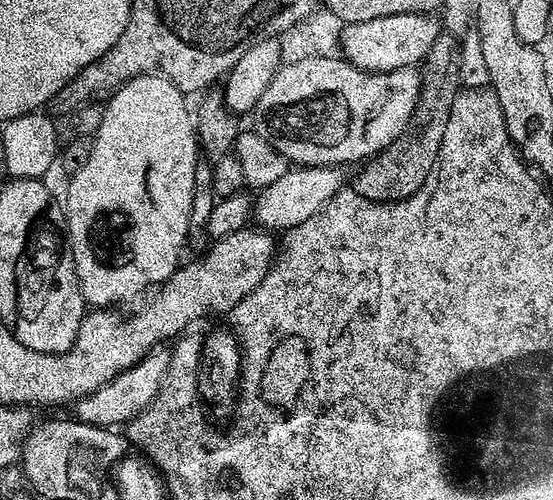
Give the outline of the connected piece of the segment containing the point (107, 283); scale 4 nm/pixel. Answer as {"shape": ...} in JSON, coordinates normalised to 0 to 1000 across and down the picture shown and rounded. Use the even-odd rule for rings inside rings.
{"shape":[[[277,146],[273,150],[259,150],[255,148],[248,158],[239,158],[228,170],[221,170],[204,190],[197,190],[192,204],[186,208],[188,232],[184,234],[184,246],[177,250],[177,258],[174,260],[174,268],[166,278],[166,296],[163,298],[163,322],[156,322],[156,330],[148,330],[148,338],[141,338],[139,342],[128,344],[127,356],[130,358],[123,366],[123,400],[114,400],[112,420],[116,424],[116,434],[119,440],[119,468],[123,474],[123,490],[130,498],[130,512],[134,514],[134,530],[137,532],[137,544],[141,546],[141,554],[145,556],[145,576],[152,580],[152,596],[157,600],[161,608],[168,616],[174,618],[195,618],[204,610],[203,606],[224,606],[230,598],[239,598],[244,590],[253,590],[259,586],[266,574],[280,576],[284,570],[295,570],[302,566],[304,556],[307,556],[313,546],[318,544],[318,536],[327,532],[329,516],[325,518],[325,508],[333,502],[333,484],[340,478],[340,452],[351,444],[351,432],[347,426],[347,398],[354,392],[354,376],[358,372],[358,360],[354,360],[354,310],[358,318],[358,288],[354,284],[354,266],[351,260],[351,238],[344,228],[344,214],[340,222],[340,206],[336,200],[335,184],[325,182],[320,174],[311,168],[311,164],[300,154],[293,154],[284,146]]]}

